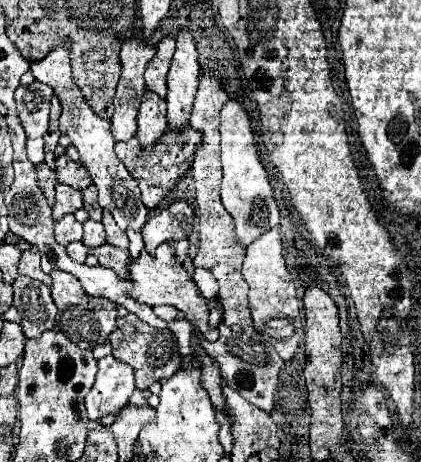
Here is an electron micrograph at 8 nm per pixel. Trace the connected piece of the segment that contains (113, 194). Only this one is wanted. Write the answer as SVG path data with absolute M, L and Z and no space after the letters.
M56 47L46 59L32 63L32 75L54 87L56 97L62 103L62 115L60 115L60 131L66 133L72 139L72 145L78 149L82 157L82 165L88 169L94 185L98 187L98 203L102 209L108 209L118 223L120 229L128 231L140 231L146 223L148 209L140 201L140 189L136 181L130 177L122 161L114 153L114 137L110 133L110 121L104 121L102 117L96 117L92 109L88 109L88 103L84 101L82 93L76 89L72 81L72 71L70 71L70 61L68 61L68 49L66 47Z

